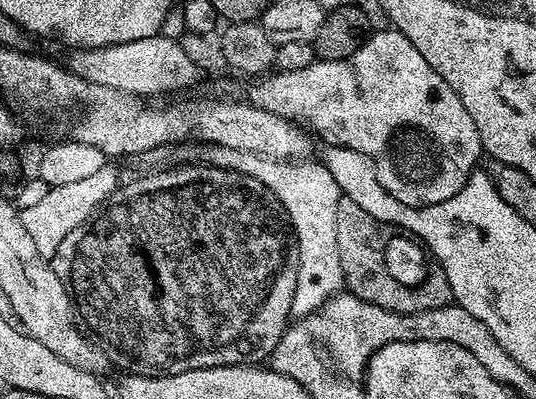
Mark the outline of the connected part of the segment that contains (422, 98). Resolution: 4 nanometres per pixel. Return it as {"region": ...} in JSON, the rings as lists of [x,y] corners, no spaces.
{"region":[[[387,29],[369,34],[368,40],[350,57],[338,61],[325,59],[306,65],[306,69],[293,71],[276,71],[256,77],[248,87],[247,102],[255,107],[278,113],[303,125],[313,136],[321,135],[325,144],[334,147],[354,149],[364,154],[366,151],[377,151],[388,137],[388,131],[400,123],[416,123],[428,129],[450,153],[458,165],[479,164],[484,150],[481,138],[478,137],[477,125],[470,113],[466,112],[461,98],[451,89],[429,62],[426,61],[412,42],[400,31]]]}

